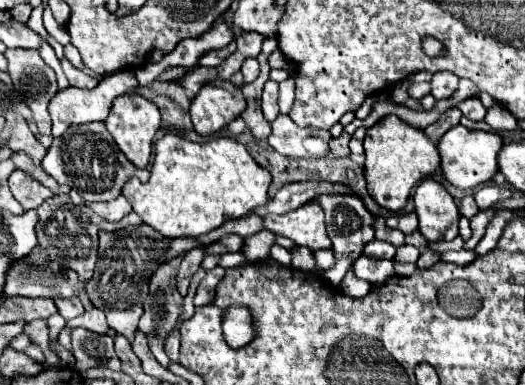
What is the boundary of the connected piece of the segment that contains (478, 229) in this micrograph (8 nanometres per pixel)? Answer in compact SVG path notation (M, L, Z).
M488 208L488 210L484 210L484 212L478 212L472 220L470 220L470 228L472 228L472 236L466 240L466 244L464 244L464 248L466 250L474 250L476 245L480 240L482 240L482 236L484 236L484 232L486 232L486 224L490 222L490 218L496 214L496 210L494 208Z

